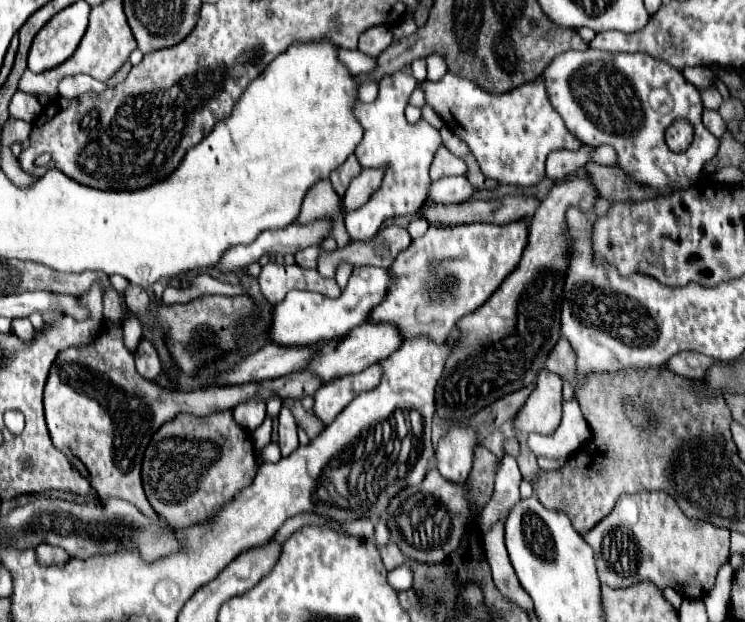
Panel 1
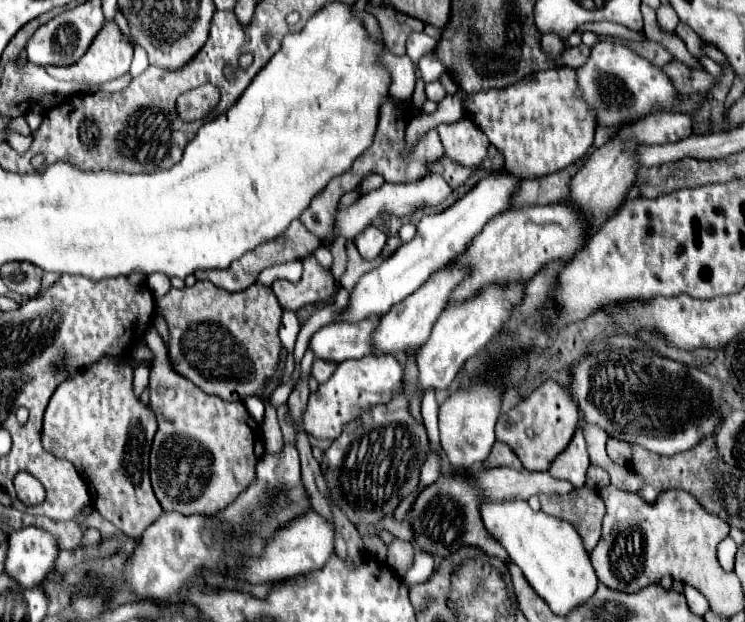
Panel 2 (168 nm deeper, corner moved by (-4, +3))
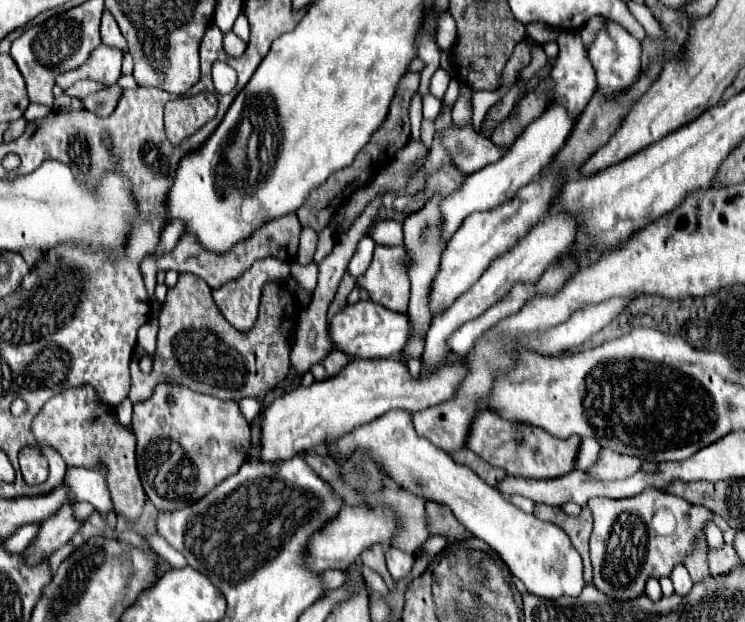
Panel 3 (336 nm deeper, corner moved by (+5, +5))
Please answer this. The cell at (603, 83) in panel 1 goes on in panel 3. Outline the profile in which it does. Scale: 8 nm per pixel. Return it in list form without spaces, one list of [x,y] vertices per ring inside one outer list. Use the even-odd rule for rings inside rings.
[[[607,20],[603,24],[603,28],[597,32],[595,40],[589,46],[589,58],[591,58],[593,68],[597,72],[599,90],[607,96],[627,90],[639,78],[639,72],[641,72],[641,44],[639,44],[637,38],[633,38],[623,26],[619,26],[613,20]]]

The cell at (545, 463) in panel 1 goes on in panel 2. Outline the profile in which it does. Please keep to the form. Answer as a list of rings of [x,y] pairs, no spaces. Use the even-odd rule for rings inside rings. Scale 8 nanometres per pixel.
[[[578,428],[566,450],[560,452],[550,464],[548,474],[560,480],[568,480],[574,486],[582,486],[586,482],[586,472],[588,472],[588,452],[586,452],[584,436]]]

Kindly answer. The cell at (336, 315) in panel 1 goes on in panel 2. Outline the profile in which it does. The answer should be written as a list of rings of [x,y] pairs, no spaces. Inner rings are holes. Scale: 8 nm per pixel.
[[[490,174],[488,178],[480,180],[464,198],[460,198],[454,206],[440,214],[424,216],[418,222],[418,232],[414,240],[402,244],[390,258],[386,258],[378,268],[366,272],[354,290],[350,292],[348,306],[338,314],[336,322],[362,322],[370,316],[382,316],[386,314],[392,304],[402,302],[406,296],[410,296],[416,288],[420,288],[428,276],[442,268],[442,264],[456,258],[460,252],[464,252],[466,244],[482,230],[482,226],[496,214],[510,210],[510,198],[516,190],[518,178],[512,174]]]

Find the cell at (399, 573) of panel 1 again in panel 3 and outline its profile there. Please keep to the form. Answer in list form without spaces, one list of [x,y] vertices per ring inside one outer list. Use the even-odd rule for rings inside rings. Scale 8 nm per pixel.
[[[431,536],[431,538],[423,544],[423,550],[421,550],[421,552],[427,552],[429,556],[435,556],[435,554],[441,552],[447,544],[449,544],[449,540],[447,540],[445,536],[443,536],[443,538],[441,538],[441,536]]]

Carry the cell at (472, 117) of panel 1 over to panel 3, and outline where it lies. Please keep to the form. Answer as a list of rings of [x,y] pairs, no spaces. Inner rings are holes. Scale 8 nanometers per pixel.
[[[569,30],[560,31],[557,38],[559,44],[559,54],[557,60],[551,68],[551,78],[555,82],[555,90],[551,92],[551,100],[549,102],[561,102],[567,106],[567,110],[571,110],[573,116],[579,116],[587,102],[591,100],[593,92],[597,90],[597,80],[595,80],[595,68],[591,66],[591,60],[587,56],[587,48],[581,42],[581,34]]]

